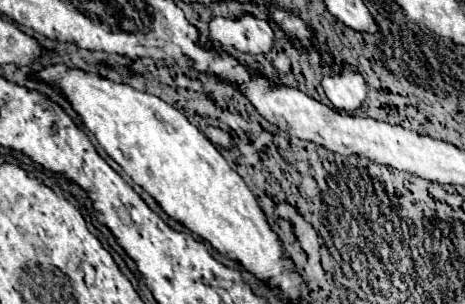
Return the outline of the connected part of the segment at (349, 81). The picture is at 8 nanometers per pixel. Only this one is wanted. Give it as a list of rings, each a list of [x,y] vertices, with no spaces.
[[[344,66],[338,76],[324,78],[322,86],[337,110],[354,111],[366,98],[366,82],[352,66]]]

